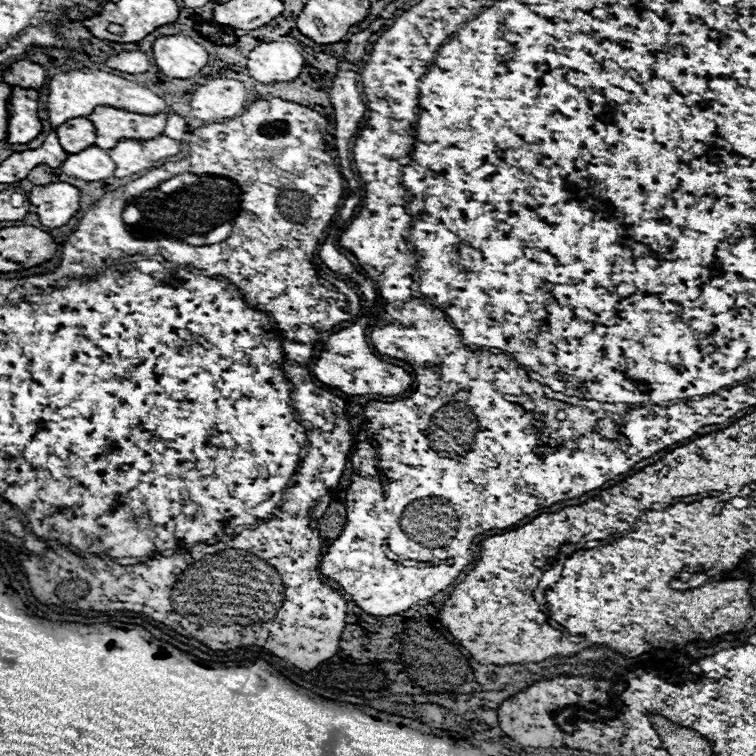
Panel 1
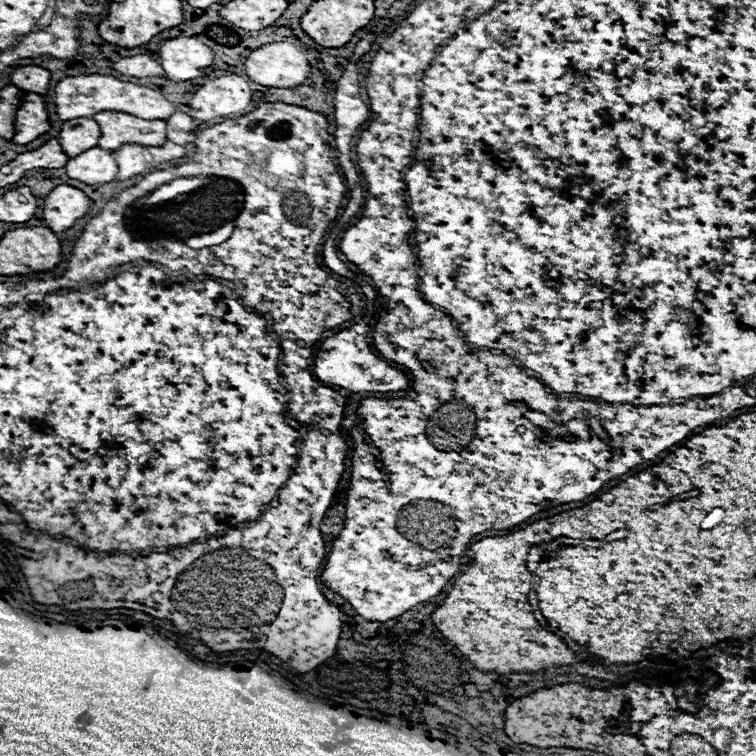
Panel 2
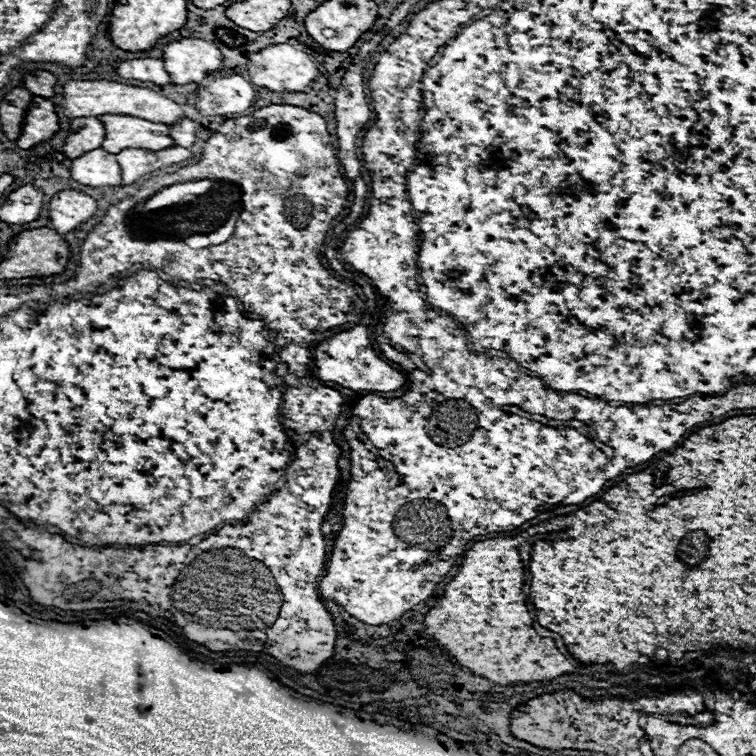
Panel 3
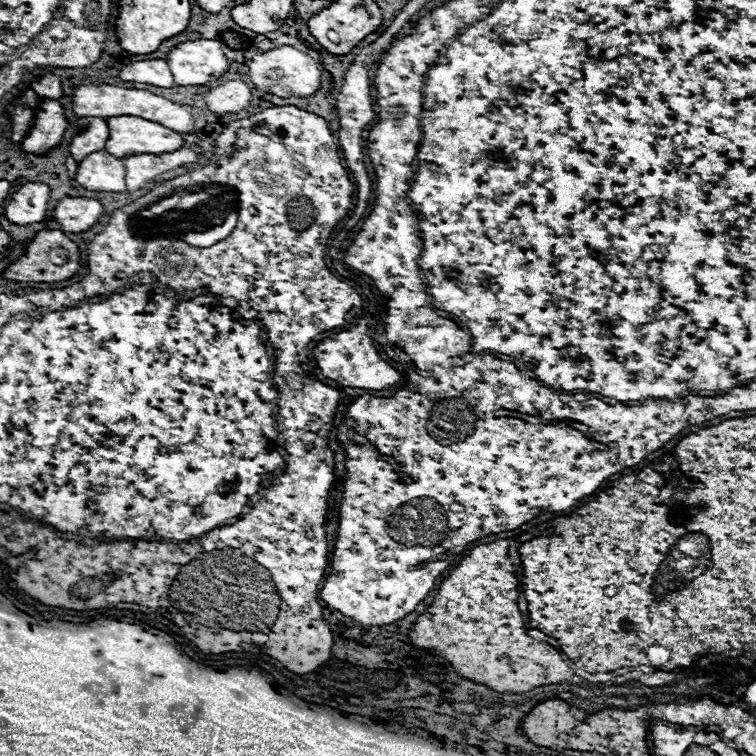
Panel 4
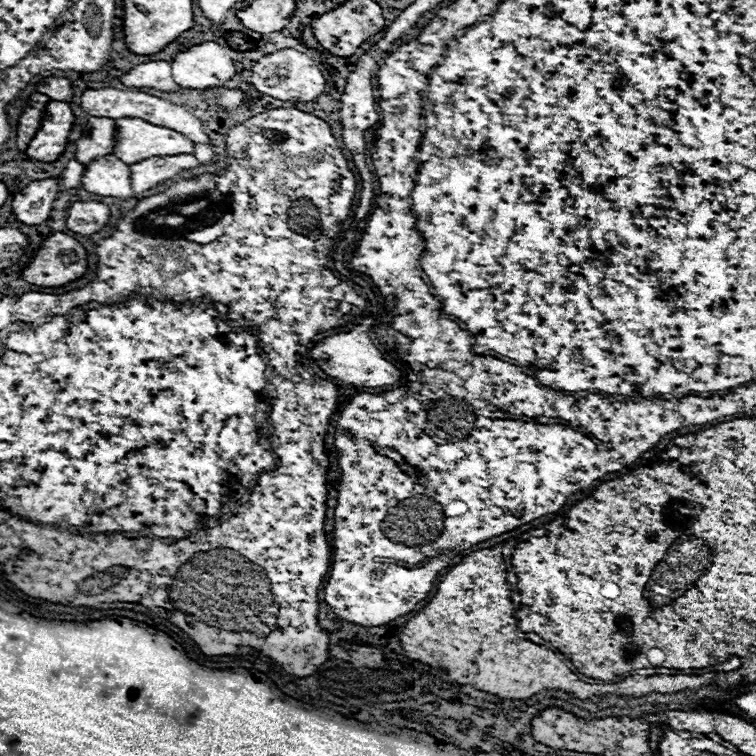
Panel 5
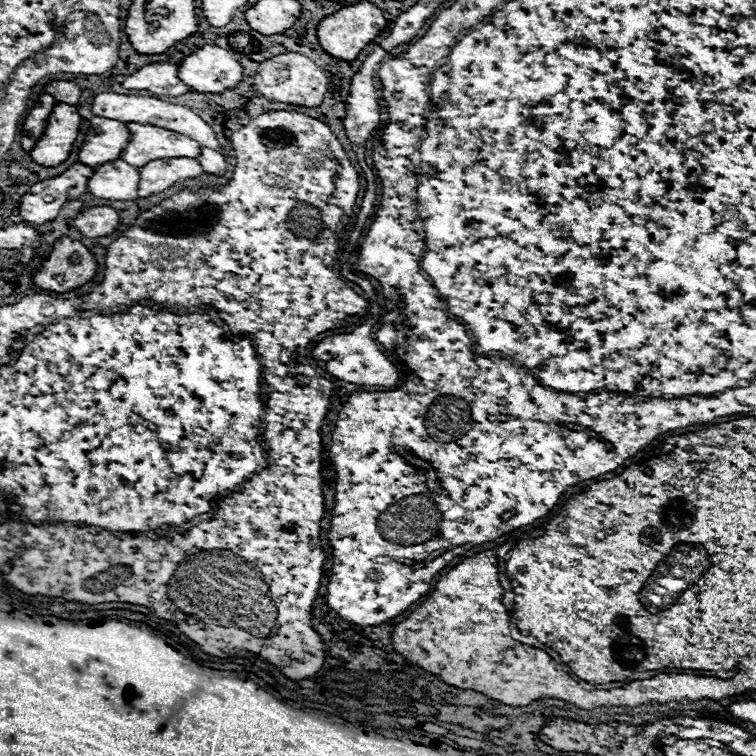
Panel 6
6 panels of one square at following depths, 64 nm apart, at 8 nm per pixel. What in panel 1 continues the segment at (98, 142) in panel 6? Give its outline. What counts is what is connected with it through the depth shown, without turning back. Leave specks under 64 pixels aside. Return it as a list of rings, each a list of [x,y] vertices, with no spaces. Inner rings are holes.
[[[72,118],[56,128],[60,146],[68,154],[78,154],[80,150],[86,150],[88,146],[94,146],[96,140],[96,128],[88,118]]]

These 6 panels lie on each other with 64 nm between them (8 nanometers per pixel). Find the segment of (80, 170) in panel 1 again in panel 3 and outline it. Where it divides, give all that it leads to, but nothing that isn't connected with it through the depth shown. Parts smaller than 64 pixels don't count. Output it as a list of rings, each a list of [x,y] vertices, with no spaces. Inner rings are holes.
[[[92,150],[76,160],[72,160],[70,174],[76,182],[92,188],[122,186],[122,168],[116,156],[106,150]]]

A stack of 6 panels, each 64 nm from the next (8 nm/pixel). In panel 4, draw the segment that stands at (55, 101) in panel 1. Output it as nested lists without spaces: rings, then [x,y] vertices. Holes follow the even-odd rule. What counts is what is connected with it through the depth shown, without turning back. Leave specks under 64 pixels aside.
[[[94,84],[76,86],[74,88],[72,106],[74,106],[74,114],[78,114],[78,116],[98,116],[98,118],[140,116],[144,120],[168,126],[170,130],[176,130],[180,134],[194,134],[196,132],[196,124],[194,124],[192,116],[180,104],[174,104],[172,100],[156,96],[156,94],[148,92],[148,90],[120,88],[120,86],[110,86],[110,84],[102,84],[102,86],[94,86]]]

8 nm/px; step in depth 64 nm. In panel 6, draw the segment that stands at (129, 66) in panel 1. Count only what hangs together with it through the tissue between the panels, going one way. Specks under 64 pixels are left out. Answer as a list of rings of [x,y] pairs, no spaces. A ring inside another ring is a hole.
[[[148,64],[122,82],[128,90],[150,90],[164,96],[182,96],[192,92],[180,78],[174,64]]]

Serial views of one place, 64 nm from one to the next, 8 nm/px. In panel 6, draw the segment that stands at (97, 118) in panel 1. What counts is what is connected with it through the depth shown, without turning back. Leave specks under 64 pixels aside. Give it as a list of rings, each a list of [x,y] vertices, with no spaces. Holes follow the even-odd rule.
[[[126,124],[132,130],[130,144],[126,146],[122,160],[134,168],[142,168],[152,160],[168,160],[168,158],[198,158],[200,144],[192,138],[144,124]]]

